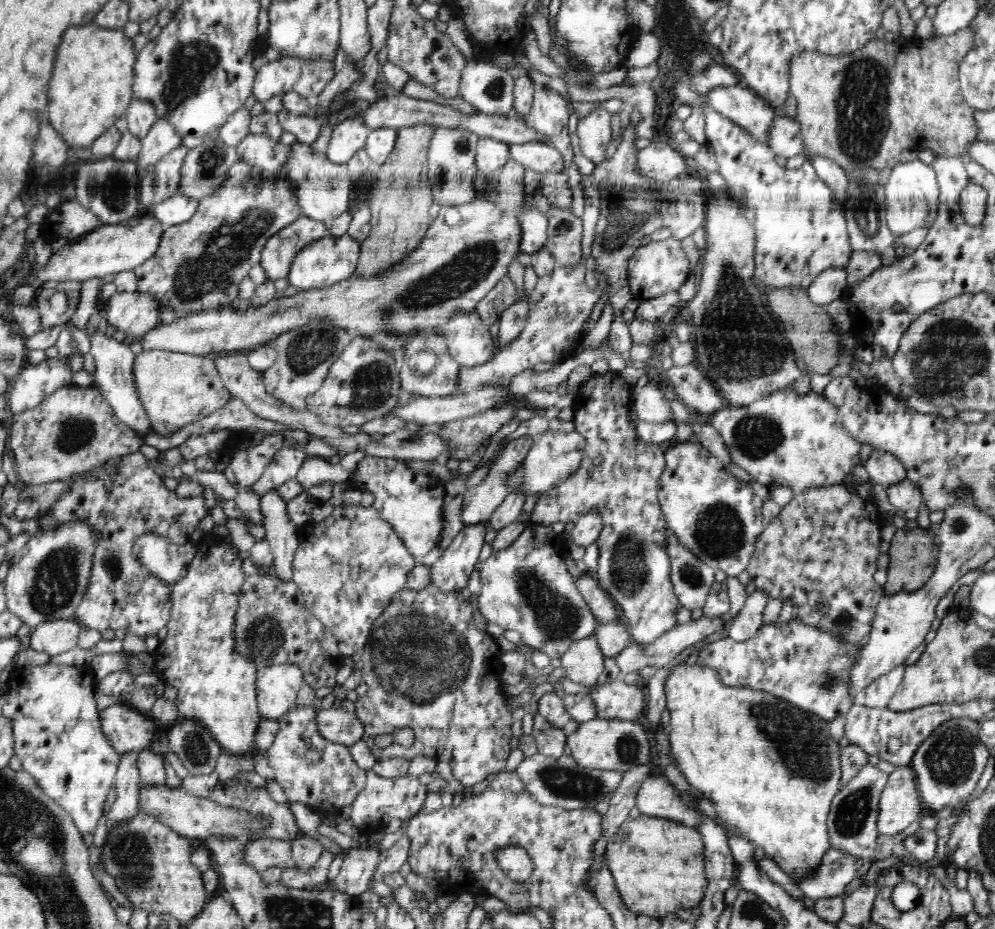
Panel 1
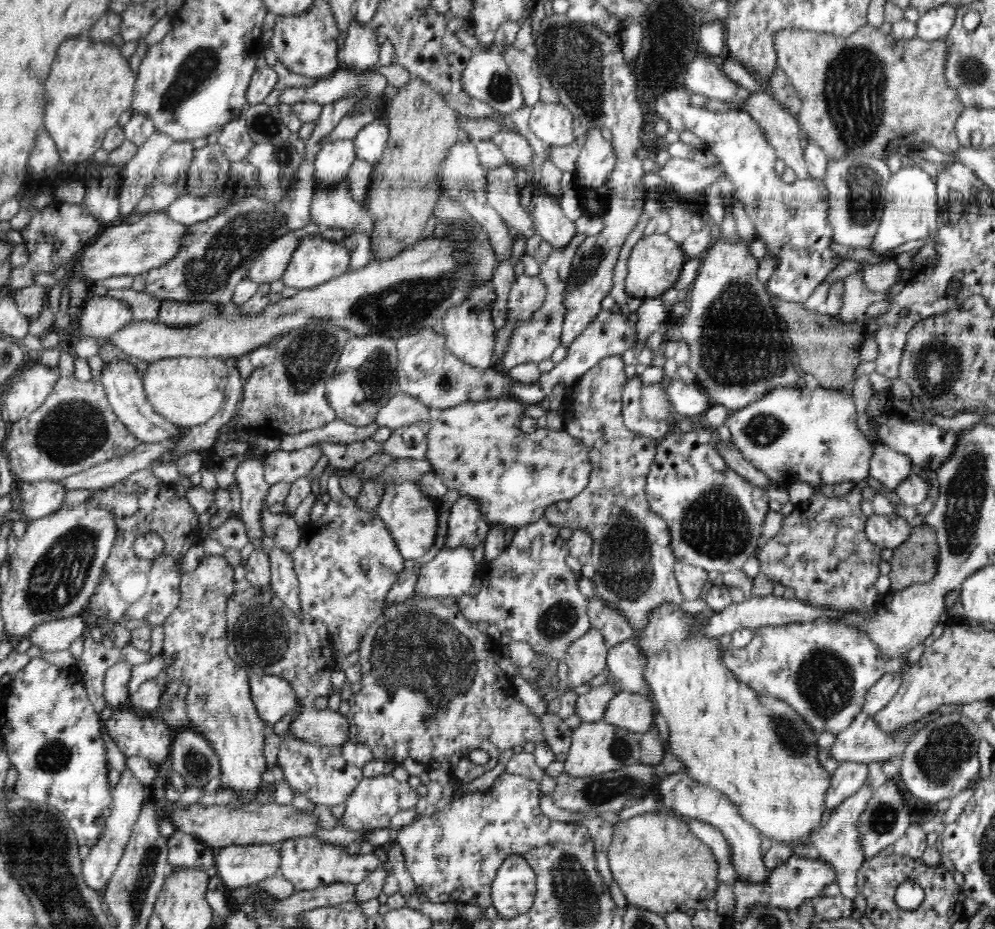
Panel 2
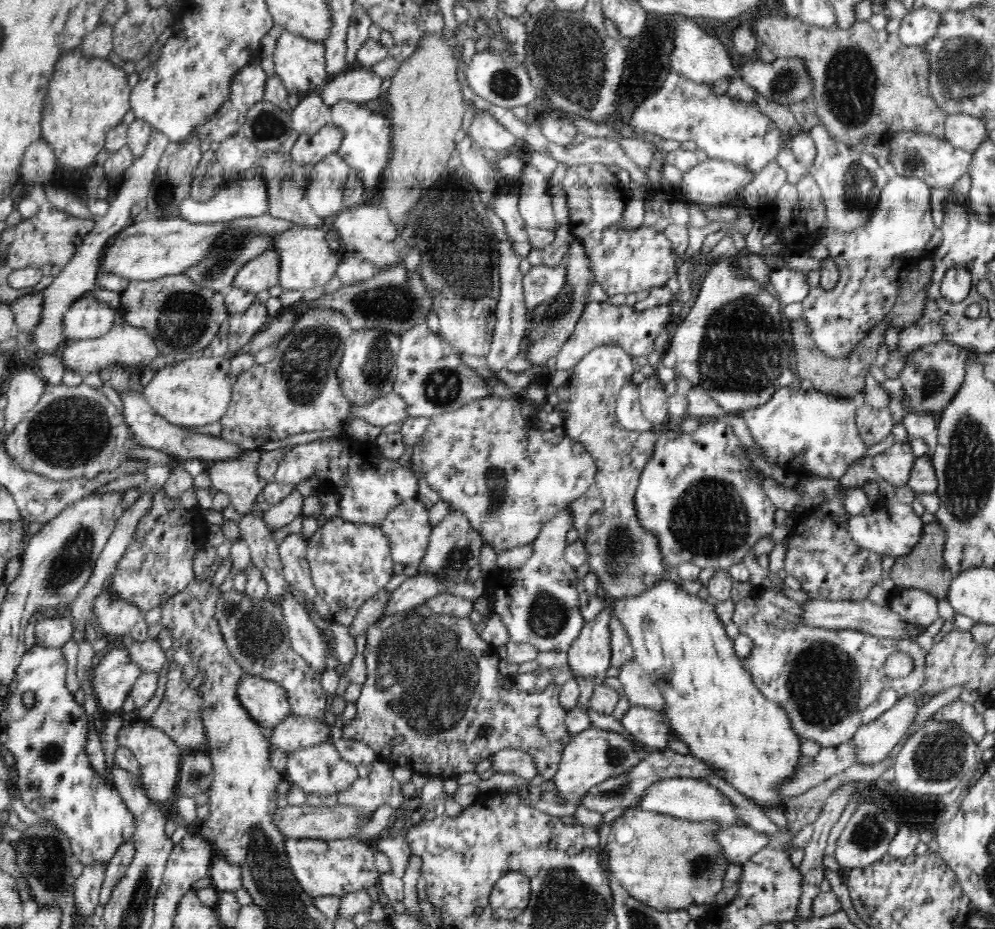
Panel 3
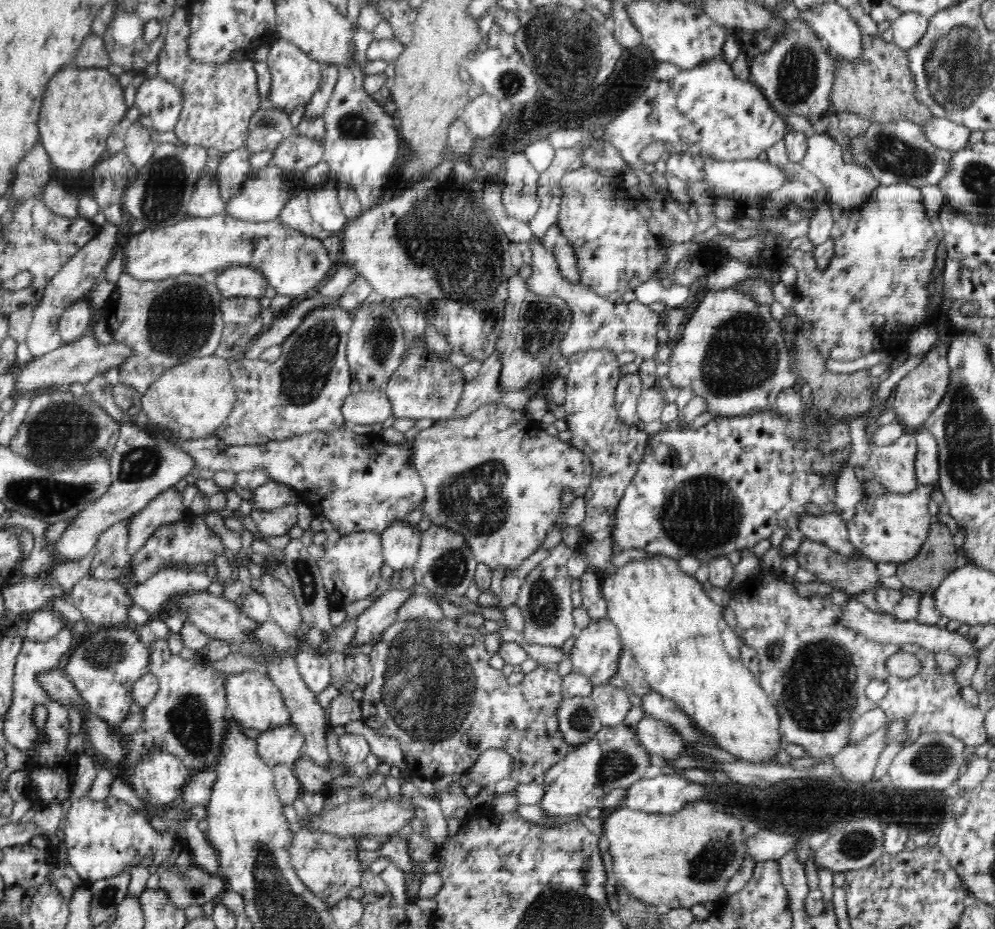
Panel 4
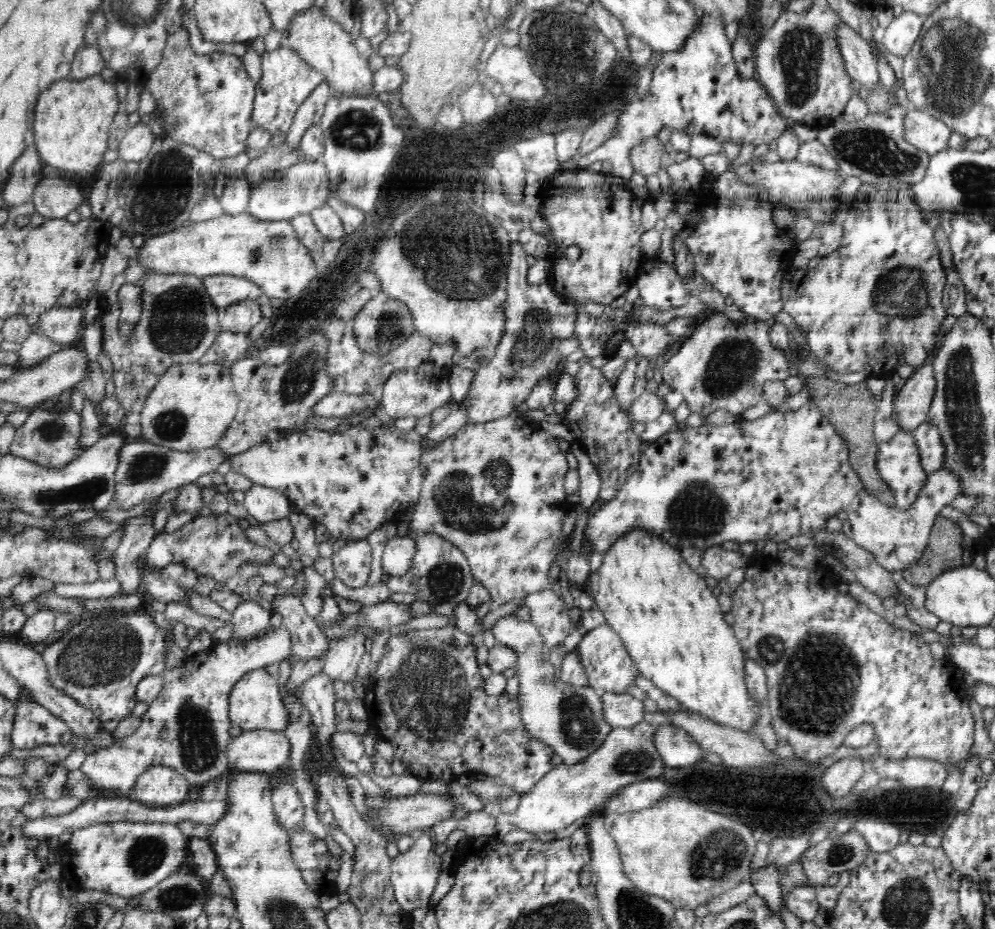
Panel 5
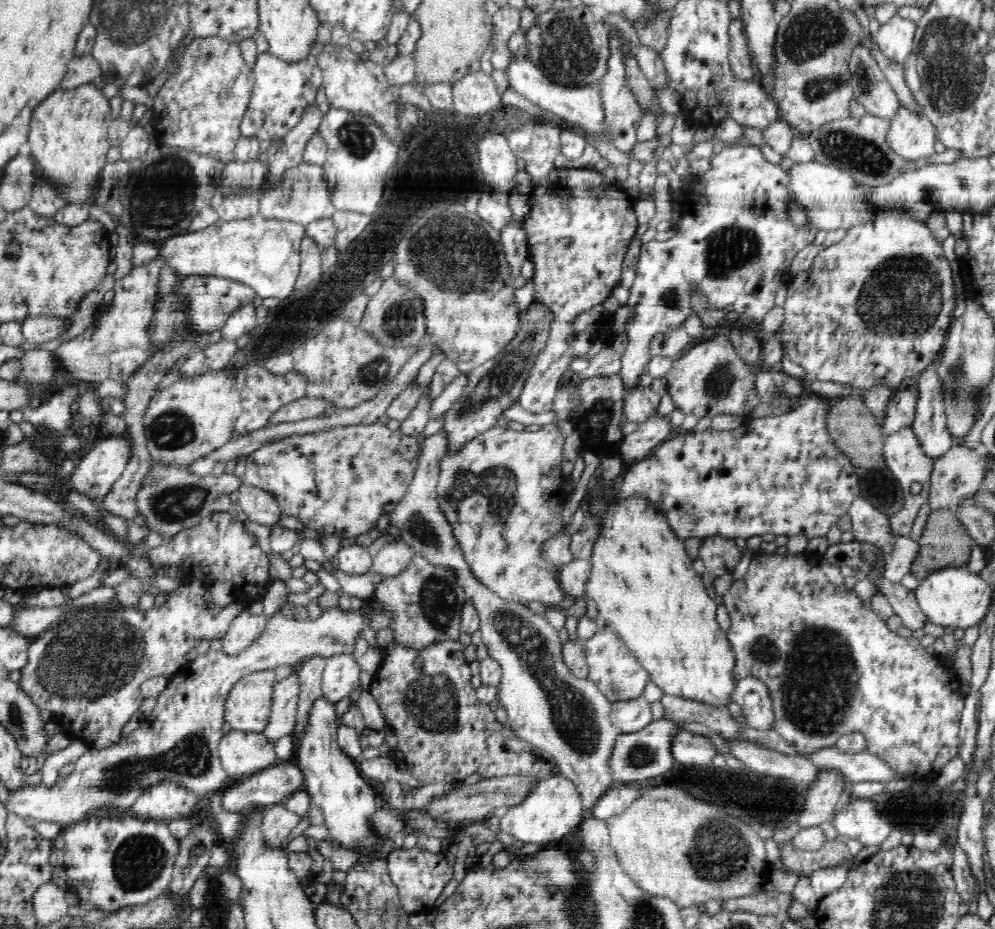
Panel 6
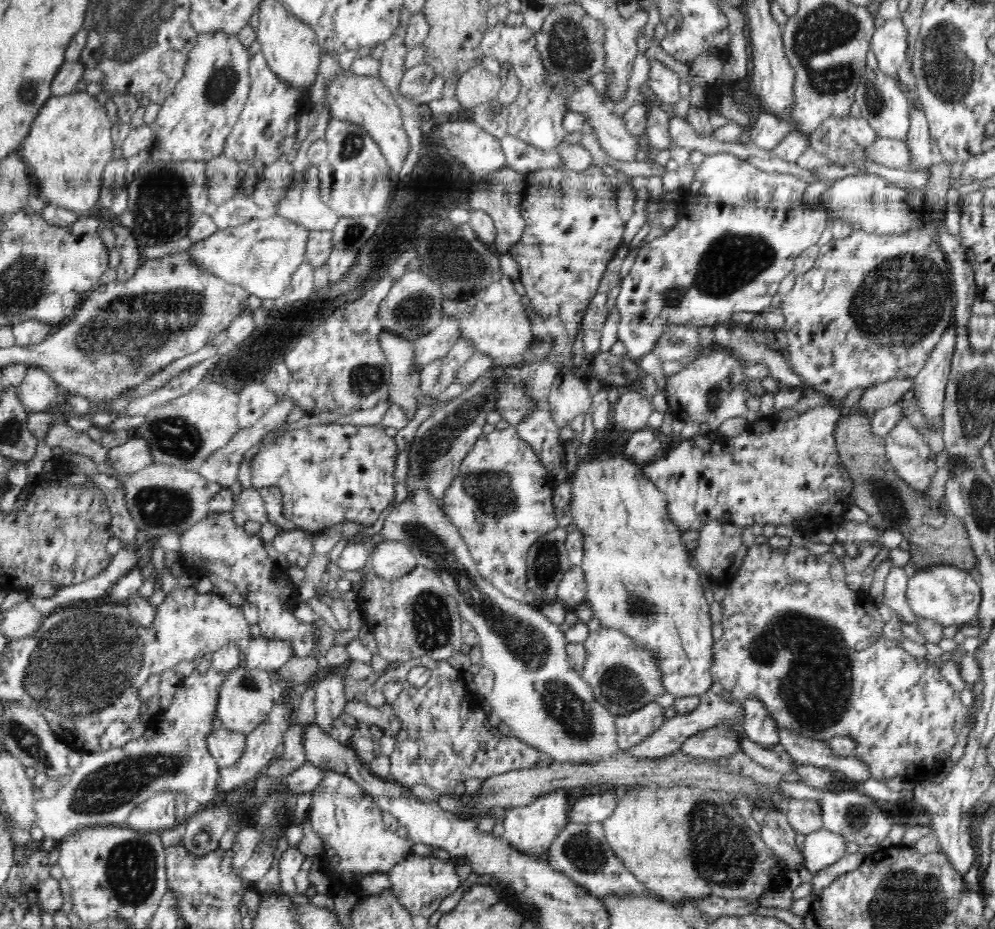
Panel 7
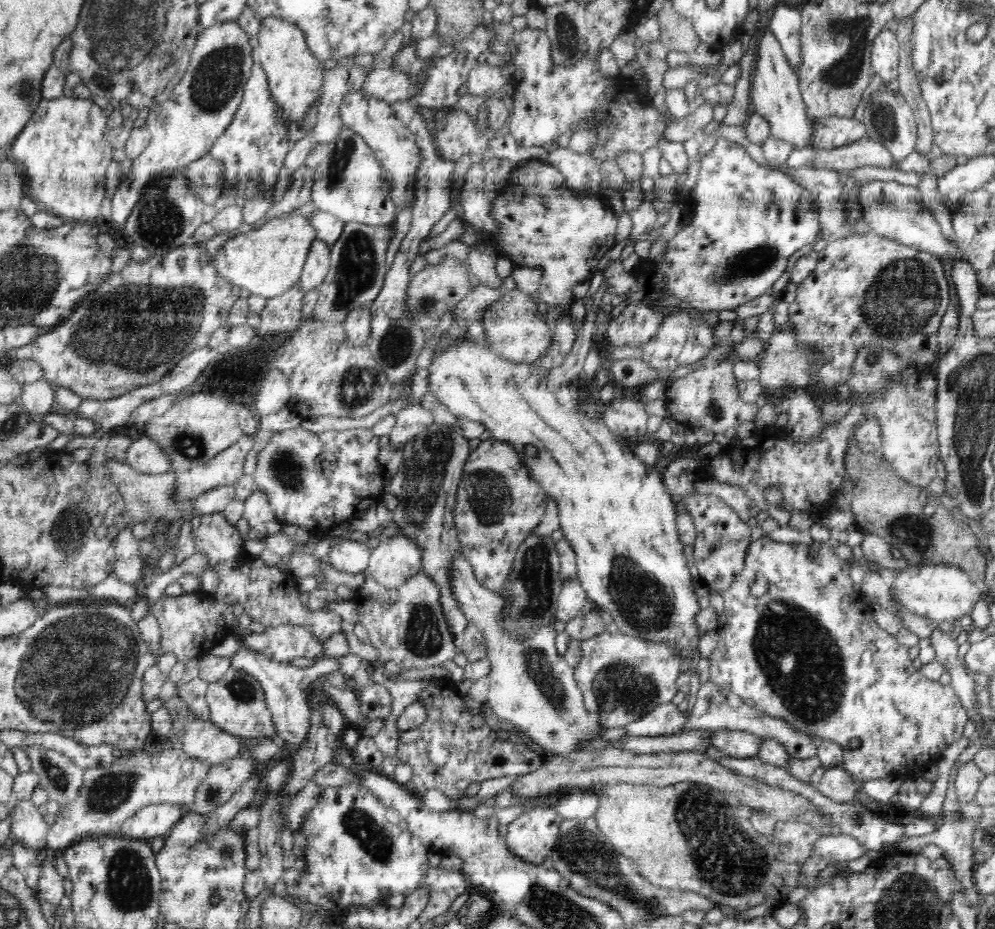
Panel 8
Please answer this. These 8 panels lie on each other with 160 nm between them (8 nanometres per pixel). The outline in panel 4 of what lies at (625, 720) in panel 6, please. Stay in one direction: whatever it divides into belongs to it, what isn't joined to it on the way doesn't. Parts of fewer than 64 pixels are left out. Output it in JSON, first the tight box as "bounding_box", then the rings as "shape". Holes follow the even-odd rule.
{"bounding_box":[590,682,633,727],"shape":[[[609,682],[598,686],[594,685],[590,699],[594,703],[602,724],[609,727],[622,723],[628,710],[633,706],[626,691]]]}

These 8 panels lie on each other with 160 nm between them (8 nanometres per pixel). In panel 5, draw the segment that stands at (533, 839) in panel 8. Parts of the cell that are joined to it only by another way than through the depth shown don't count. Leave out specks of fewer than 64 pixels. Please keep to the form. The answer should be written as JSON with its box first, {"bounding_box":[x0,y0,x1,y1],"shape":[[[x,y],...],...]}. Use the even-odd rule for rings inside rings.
{"bounding_box":[496,721,666,841],"shape":[[[646,721],[638,722],[636,726],[612,727],[598,750],[588,758],[574,766],[564,763],[556,766],[521,796],[513,814],[496,816],[496,838],[503,841],[503,837],[514,829],[534,835],[557,833],[574,824],[575,820],[602,811],[606,802],[621,788],[638,781],[661,778],[666,766],[654,747],[654,732],[656,726]]]}

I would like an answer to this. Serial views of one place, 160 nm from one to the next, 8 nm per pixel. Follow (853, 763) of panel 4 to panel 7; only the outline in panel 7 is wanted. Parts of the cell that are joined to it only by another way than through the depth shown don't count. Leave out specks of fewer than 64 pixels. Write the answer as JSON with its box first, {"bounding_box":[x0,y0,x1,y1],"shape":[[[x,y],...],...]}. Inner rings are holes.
{"bounding_box":[786,799,823,837],"shape":[[[792,799],[788,802],[786,817],[790,827],[804,837],[823,828],[822,807],[810,799]]]}

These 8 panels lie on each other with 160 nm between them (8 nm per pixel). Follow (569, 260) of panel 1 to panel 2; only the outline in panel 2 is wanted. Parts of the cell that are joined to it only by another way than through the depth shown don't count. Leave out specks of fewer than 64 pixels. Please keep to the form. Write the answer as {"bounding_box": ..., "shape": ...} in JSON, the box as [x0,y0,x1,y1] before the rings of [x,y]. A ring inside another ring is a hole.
{"bounding_box":[531,187,576,249],"shape":[[[542,187],[534,188],[534,196],[531,196],[534,204],[532,223],[534,231],[540,234],[552,248],[561,249],[567,247],[576,235],[574,221],[568,219],[560,203],[542,190]]]}

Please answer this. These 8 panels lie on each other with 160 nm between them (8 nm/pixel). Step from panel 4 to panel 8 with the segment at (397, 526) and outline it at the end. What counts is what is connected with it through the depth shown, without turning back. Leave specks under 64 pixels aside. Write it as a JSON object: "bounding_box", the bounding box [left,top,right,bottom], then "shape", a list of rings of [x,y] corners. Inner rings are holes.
{"bounding_box":[368,535,422,589],"shape":[[[404,535],[386,539],[371,550],[368,572],[374,582],[394,589],[422,570],[421,550]]]}

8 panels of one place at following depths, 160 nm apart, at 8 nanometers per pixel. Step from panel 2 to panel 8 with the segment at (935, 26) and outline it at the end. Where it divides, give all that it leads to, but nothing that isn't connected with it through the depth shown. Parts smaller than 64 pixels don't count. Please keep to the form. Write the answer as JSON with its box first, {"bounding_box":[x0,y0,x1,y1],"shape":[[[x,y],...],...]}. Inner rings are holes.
{"bounding_box":[871,29,899,85],"shape":[[[882,29],[871,46],[871,68],[886,84],[894,85],[899,70],[898,40],[893,31]]]}

